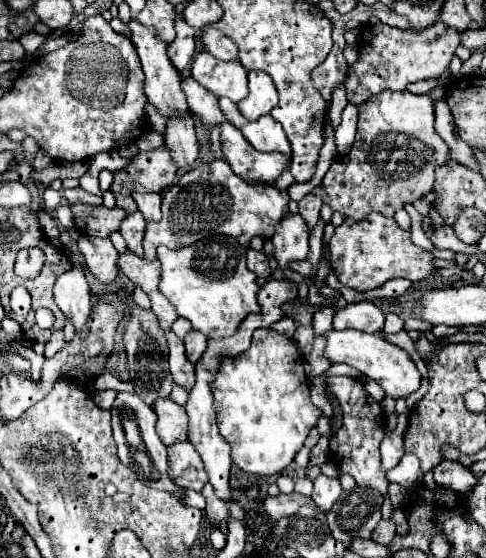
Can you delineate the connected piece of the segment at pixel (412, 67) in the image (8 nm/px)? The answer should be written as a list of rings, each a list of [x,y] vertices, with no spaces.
[[[441,21],[429,25],[421,33],[395,29],[383,23],[365,25],[359,37],[359,59],[349,67],[349,75],[345,81],[347,101],[353,105],[361,105],[369,97],[385,89],[403,91],[409,83],[439,77],[449,67],[457,45],[459,31],[443,25]]]

